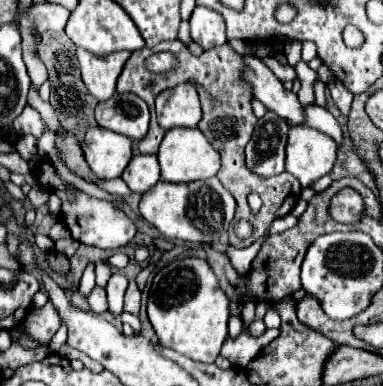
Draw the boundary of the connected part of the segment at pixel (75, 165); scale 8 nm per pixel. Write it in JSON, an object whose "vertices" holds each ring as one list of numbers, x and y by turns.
{"vertices":[[68,135,66,141,62,141,58,137,58,147,62,151,62,161,68,165,68,169,72,173,76,173,78,177,88,179,88,181,98,181,98,177,94,177,94,173,88,169,86,161,84,161,84,155,82,155,82,151,80,151,78,141,76,141,74,135]]}

